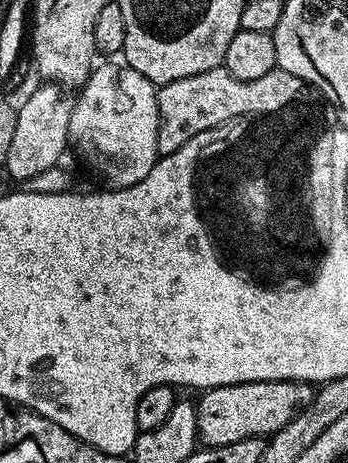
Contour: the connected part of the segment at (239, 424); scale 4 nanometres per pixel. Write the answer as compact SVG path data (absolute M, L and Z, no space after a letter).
M248 381L238 385L220 385L200 394L197 406L197 435L202 446L239 443L239 439L278 433L305 406L313 402L314 386L308 381Z

